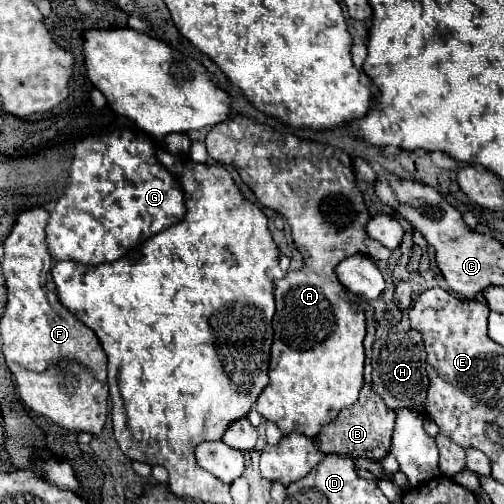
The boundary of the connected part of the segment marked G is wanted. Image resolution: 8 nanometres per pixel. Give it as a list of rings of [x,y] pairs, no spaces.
[[[120,130],[100,138],[86,138],[76,144],[76,154],[70,172],[70,184],[56,208],[50,212],[46,226],[46,242],[54,260],[78,260],[82,264],[100,264],[122,258],[132,246],[144,242],[152,234],[164,230],[172,222],[180,222],[184,216],[184,198],[180,198],[180,186],[172,182],[172,174],[156,162],[152,138],[146,134],[134,134]]]

